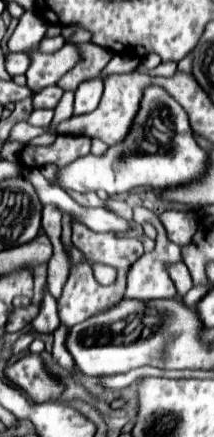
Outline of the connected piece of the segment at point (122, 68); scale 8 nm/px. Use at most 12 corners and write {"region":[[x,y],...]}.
{"region":[[115,55],[101,77],[111,73],[133,73],[139,57]]}

